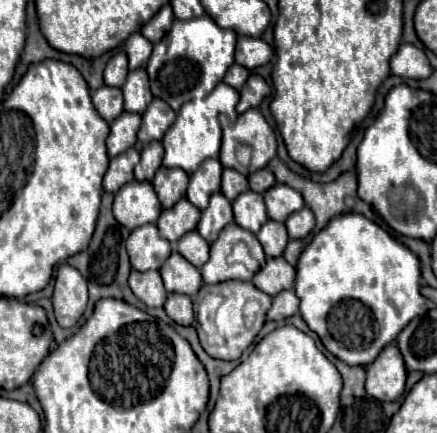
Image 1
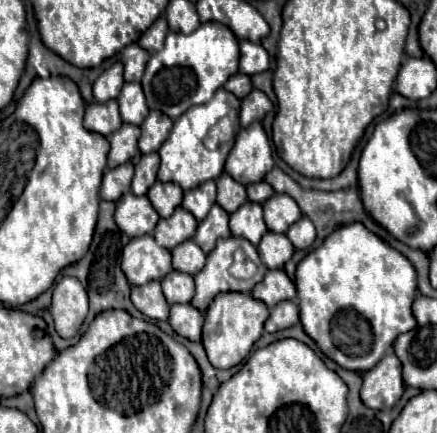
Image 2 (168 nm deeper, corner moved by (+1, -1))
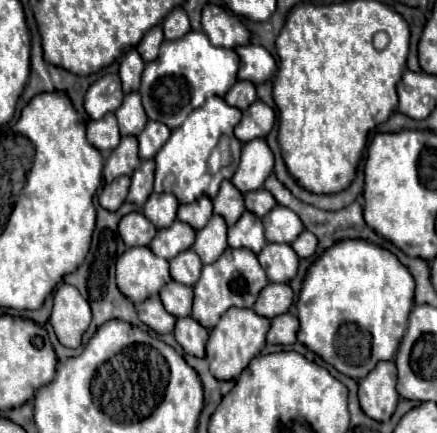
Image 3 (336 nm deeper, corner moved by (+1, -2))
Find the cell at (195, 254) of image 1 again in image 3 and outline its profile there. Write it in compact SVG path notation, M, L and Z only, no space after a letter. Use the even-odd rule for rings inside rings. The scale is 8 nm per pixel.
M193 250L181 252L179 256L175 256L175 260L169 262L171 264L171 278L175 282L181 282L185 286L195 286L199 276L201 276L201 260Z

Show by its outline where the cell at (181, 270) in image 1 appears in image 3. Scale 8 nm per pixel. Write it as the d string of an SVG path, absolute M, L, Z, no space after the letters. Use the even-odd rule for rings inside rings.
M171 280L171 284L167 284L167 288L161 288L159 296L161 296L165 310L169 314L173 314L175 318L191 316L191 306L193 306L193 288L191 286Z

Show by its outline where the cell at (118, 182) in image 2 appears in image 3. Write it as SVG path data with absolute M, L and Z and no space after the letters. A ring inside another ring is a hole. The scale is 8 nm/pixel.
M119 176L119 180L113 180L111 184L107 184L103 188L103 192L99 194L99 204L109 210L109 212L115 212L127 198L127 192L129 192L129 176Z

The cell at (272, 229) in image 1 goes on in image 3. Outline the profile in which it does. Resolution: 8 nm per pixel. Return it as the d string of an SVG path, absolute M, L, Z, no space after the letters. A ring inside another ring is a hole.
M267 244L257 258L267 272L269 282L291 282L297 274L299 256L295 256L289 244Z

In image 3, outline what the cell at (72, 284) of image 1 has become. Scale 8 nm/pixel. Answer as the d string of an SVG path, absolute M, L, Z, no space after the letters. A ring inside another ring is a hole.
M61 284L55 292L51 326L57 340L67 348L77 348L91 322L91 308L79 290L71 284Z

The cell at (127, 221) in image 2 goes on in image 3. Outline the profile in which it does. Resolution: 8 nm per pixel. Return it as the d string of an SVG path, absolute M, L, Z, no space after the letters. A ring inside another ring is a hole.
M137 212L123 216L119 222L119 234L127 248L149 246L155 232L157 232L157 228L143 214L137 214Z

